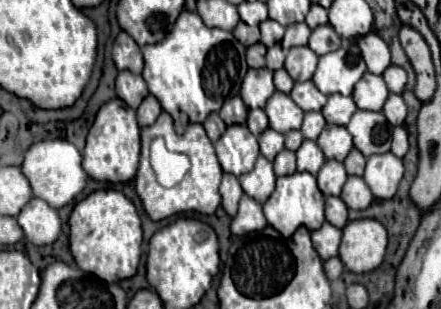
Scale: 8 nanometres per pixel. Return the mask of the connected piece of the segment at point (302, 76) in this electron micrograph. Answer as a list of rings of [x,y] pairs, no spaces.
[[[292,47],[284,69],[294,81],[308,81],[316,73],[318,65],[318,55],[310,47]]]

